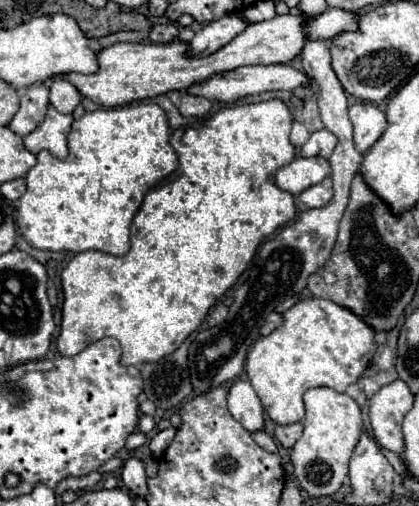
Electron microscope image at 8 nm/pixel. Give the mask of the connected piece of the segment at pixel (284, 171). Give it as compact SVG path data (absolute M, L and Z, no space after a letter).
M295 158L275 174L275 184L291 194L301 194L309 186L319 184L331 174L331 166L325 158Z

